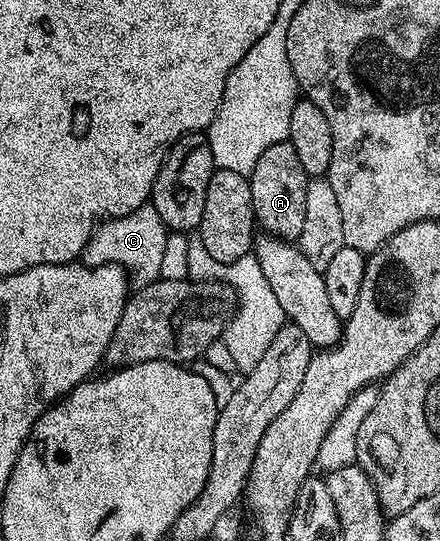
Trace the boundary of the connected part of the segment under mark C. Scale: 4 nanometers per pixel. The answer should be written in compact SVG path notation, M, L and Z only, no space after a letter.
M145 204L120 218L100 221L94 234L87 241L81 261L85 266L121 266L127 271L130 281L136 287L142 288L158 278L187 278L189 242L186 233L169 233L161 216L157 216L157 208Z

